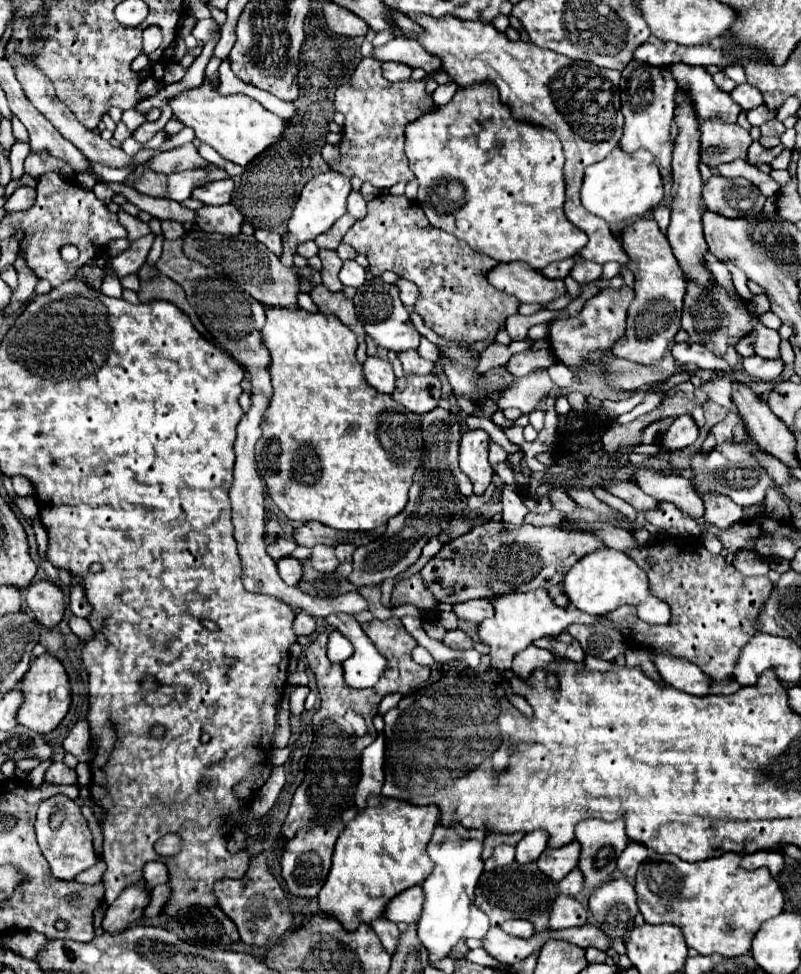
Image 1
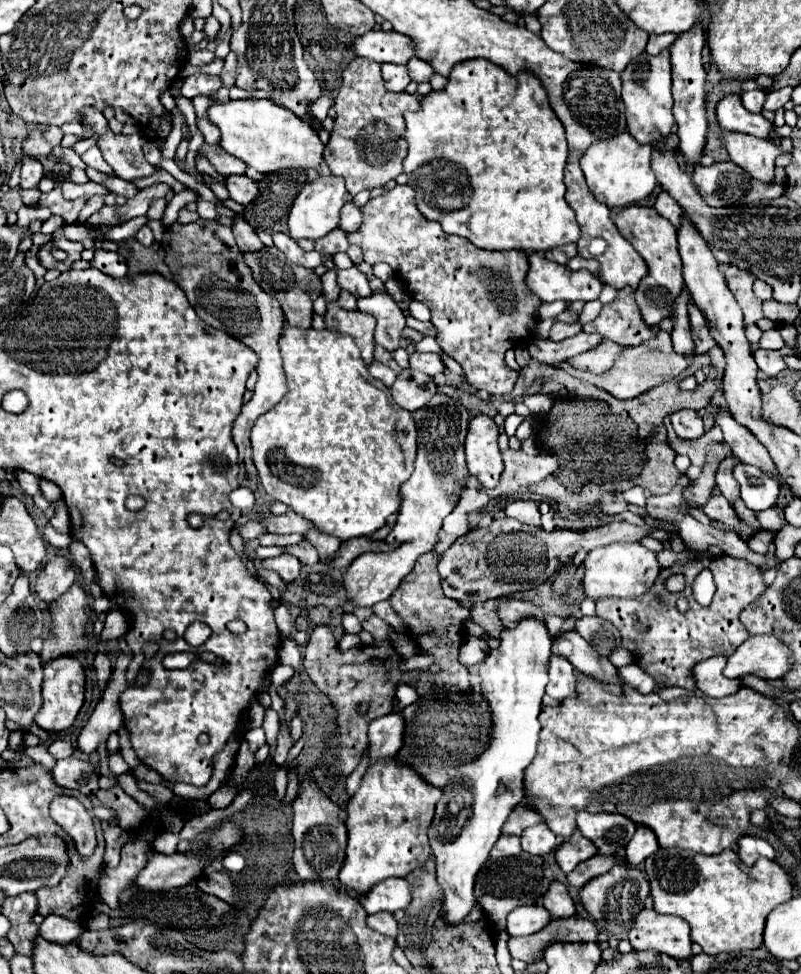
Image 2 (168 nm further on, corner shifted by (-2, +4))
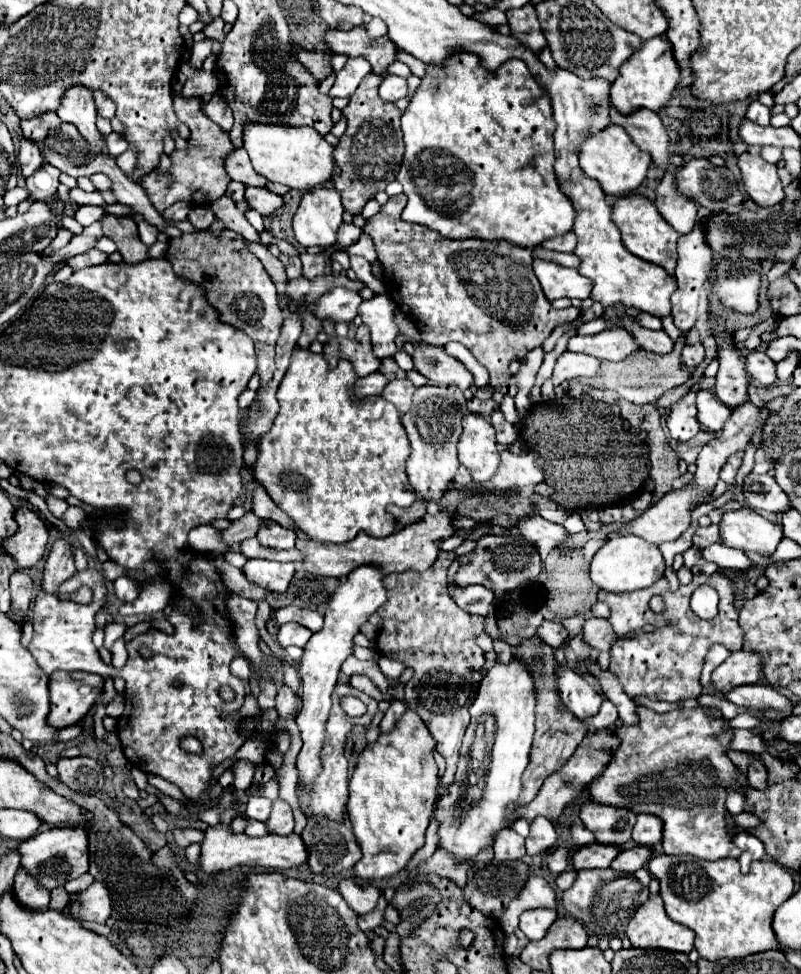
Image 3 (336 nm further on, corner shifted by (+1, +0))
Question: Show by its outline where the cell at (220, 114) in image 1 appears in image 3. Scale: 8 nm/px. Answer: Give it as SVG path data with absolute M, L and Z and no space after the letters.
M246 124L244 148L258 174L268 178L270 182L280 182L300 192L308 192L318 184L328 182L334 174L338 174L334 146L330 146L320 134L314 134L312 128Z

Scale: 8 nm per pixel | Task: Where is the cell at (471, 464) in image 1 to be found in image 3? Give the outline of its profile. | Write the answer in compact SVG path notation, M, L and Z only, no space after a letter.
M466 414L462 428L464 432L458 442L460 464L470 470L474 482L488 482L500 464L494 428L478 414Z

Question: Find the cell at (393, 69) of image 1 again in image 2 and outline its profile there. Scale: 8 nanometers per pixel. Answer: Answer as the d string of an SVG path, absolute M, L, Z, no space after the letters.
M381 66L383 70L383 80L385 80L385 88L393 90L393 92L401 92L409 82L409 68L407 66Z

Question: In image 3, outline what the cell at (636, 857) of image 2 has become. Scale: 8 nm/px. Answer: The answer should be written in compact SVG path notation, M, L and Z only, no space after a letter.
M638 814L632 840L642 846L654 846L662 838L662 820L654 814Z

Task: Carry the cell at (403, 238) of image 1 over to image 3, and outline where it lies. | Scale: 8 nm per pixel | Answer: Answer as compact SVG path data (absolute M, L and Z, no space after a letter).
M406 194L392 196L376 216L368 220L364 232L372 236L378 262L384 270L384 286L386 294L396 302L396 306L414 320L420 336L424 342L444 346L448 342L464 344L472 356L490 372L490 386L492 390L478 388L474 394L476 398L492 398L498 386L502 386L510 378L510 362L524 360L526 354L544 344L544 340L558 328L570 326L578 316L580 310L568 306L564 310L552 308L552 304L542 294L540 282L532 270L532 250L516 246L504 240L480 240L480 238L464 238L452 240L434 230L426 230L424 226L402 222L400 214L406 206Z

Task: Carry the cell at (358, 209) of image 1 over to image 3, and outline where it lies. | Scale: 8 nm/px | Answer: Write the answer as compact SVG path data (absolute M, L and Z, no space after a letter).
M344 222L344 224L340 226L340 230L338 230L338 242L332 246L334 252L336 252L336 250L344 250L344 248L356 244L358 238L360 238L360 234L362 234L362 230L360 230L358 226Z

